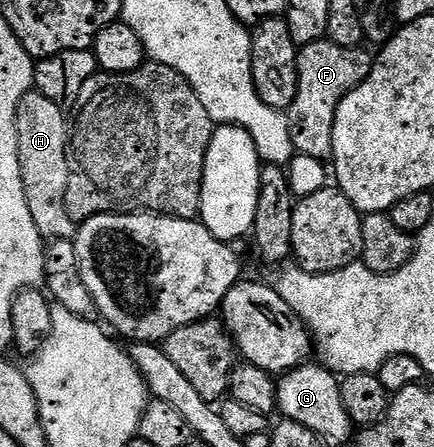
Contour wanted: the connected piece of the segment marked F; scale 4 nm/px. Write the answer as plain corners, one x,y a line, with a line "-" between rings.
331,41
311,43
299,48
298,93
286,112
290,125
290,137
297,152
306,157
325,161
332,158
334,141
334,117
338,105
370,73
374,59
364,52
363,46
343,47

